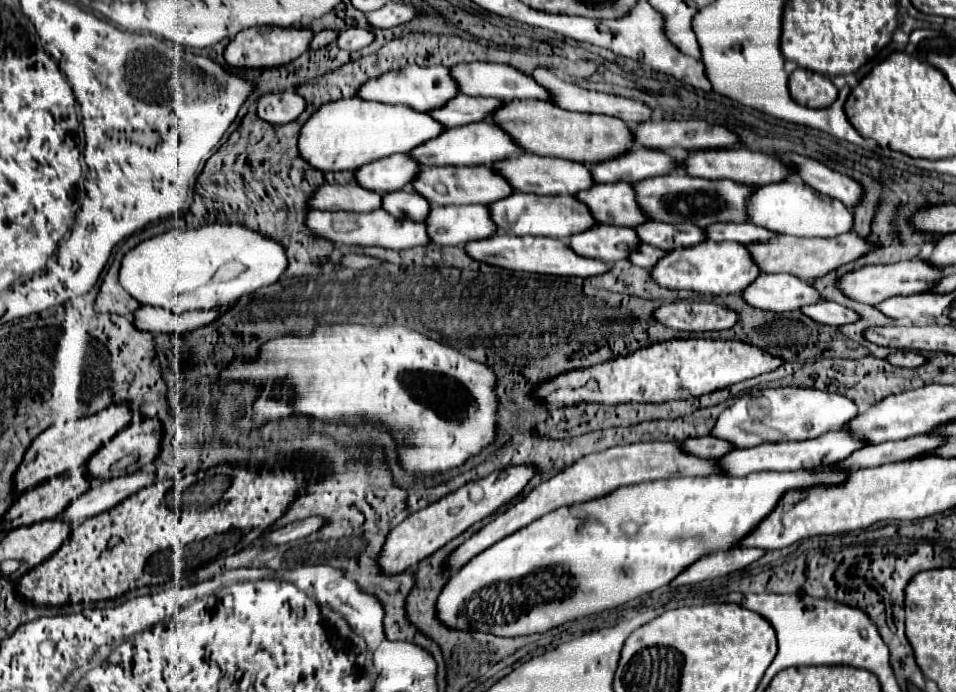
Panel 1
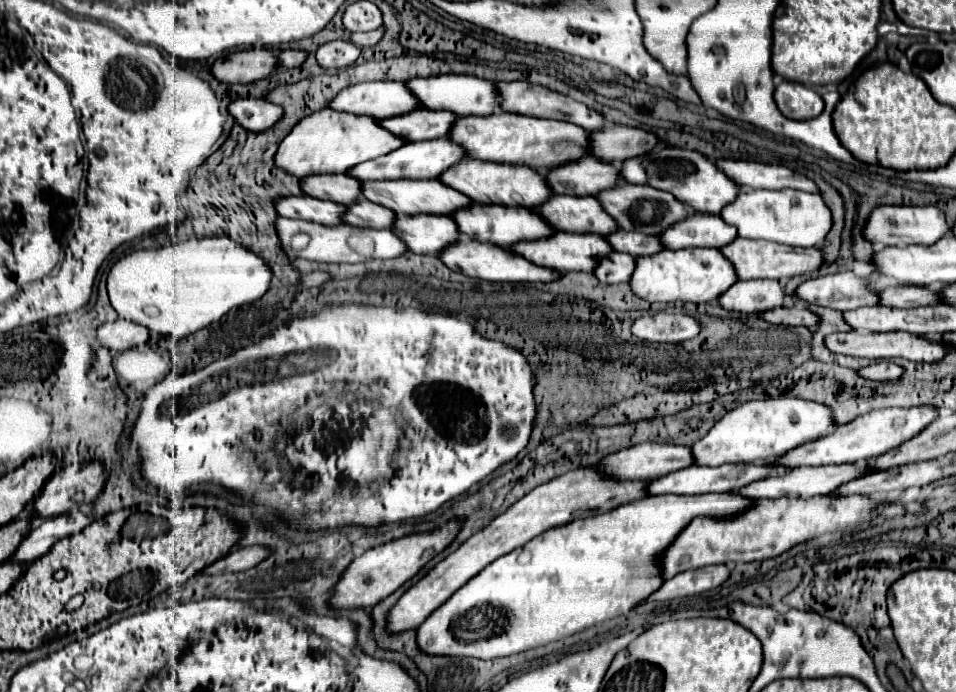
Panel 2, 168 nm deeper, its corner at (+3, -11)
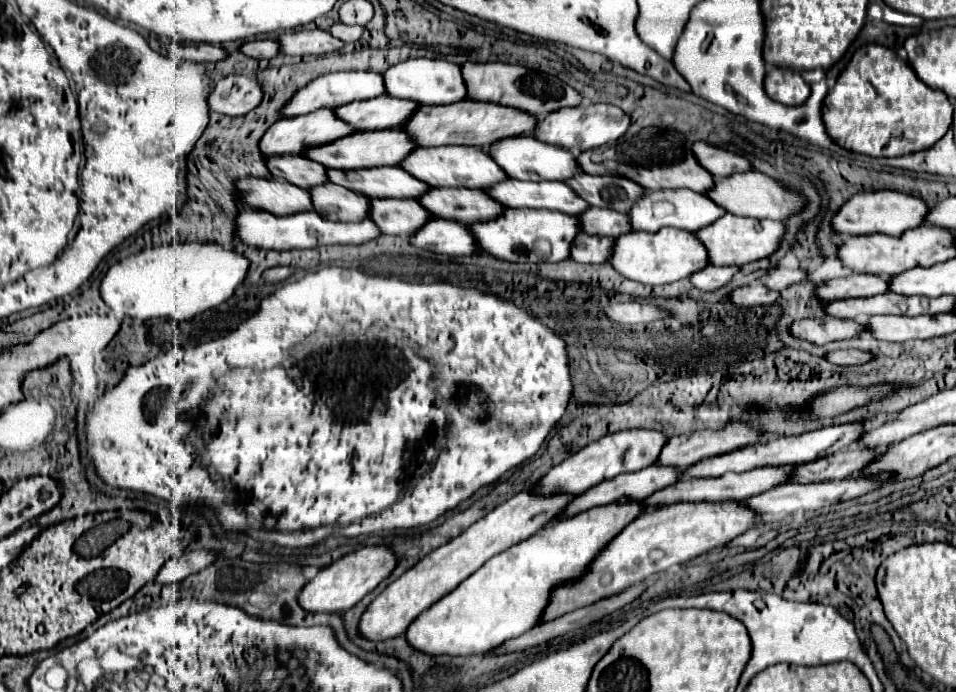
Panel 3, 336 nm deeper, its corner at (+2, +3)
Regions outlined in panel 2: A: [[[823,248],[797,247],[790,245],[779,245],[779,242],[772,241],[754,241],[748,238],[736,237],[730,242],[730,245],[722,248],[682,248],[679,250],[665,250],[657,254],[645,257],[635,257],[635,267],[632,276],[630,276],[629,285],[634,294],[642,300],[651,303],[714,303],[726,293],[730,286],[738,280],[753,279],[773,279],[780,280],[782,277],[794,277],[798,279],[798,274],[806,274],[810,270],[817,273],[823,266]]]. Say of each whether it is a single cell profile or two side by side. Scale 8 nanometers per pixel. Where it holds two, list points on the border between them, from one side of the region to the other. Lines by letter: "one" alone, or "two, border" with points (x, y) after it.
A: two, border (719, 248), (719, 251), (731, 264), (738, 279)

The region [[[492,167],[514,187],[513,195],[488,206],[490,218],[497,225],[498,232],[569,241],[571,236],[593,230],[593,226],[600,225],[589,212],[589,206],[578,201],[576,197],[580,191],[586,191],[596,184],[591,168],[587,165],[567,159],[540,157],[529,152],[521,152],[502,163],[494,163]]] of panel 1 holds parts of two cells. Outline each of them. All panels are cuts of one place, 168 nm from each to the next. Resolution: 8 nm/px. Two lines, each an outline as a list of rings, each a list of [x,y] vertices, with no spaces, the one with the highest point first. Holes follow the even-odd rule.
[[[521,152],[517,156],[505,159],[502,163],[494,163],[492,167],[509,181],[510,186],[514,187],[514,192],[546,196],[576,196],[580,191],[586,191],[596,184],[593,174],[591,174],[591,168],[583,163],[561,158],[540,157],[529,152]]]
[[[513,192],[510,197],[490,203],[488,209],[498,232],[508,235],[541,236],[569,241],[571,236],[600,225],[589,212],[589,206],[573,195],[546,196]]]

